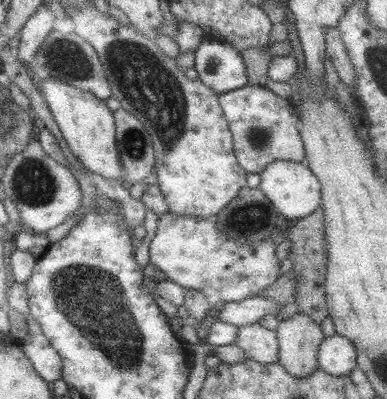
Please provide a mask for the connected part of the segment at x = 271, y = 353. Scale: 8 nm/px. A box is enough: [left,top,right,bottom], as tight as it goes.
[235,322,278,363]

